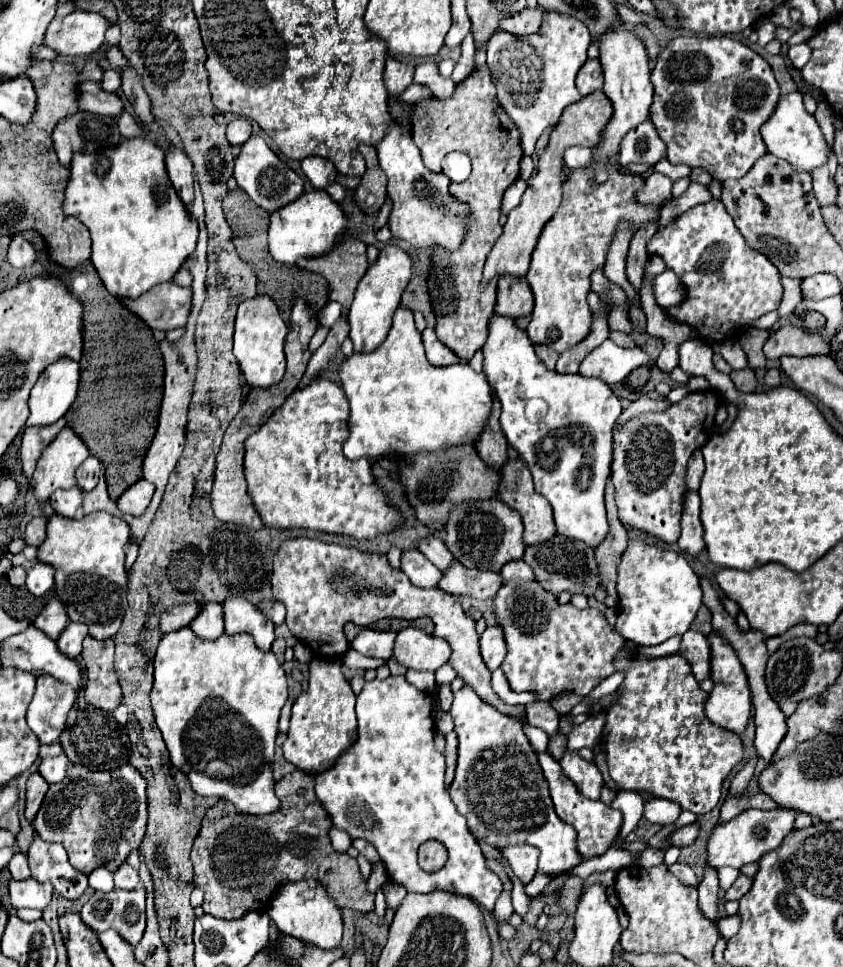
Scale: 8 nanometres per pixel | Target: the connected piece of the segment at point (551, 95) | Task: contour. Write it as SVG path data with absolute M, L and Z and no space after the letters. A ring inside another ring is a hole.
M544 12L544 22L536 34L520 38L498 30L488 42L488 68L496 86L496 100L516 124L516 130L520 132L520 146L526 156L534 152L534 144L540 134L560 122L564 108L582 98L576 88L576 74L586 60L590 42L592 36L584 24L576 18L552 12Z

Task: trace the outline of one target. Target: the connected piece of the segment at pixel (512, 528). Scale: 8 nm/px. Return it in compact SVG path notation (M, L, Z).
M498 498L490 500L468 500L454 504L450 516L444 524L444 544L452 556L468 568L500 572L500 568L510 560L520 560L524 556L522 542L522 518L516 510L504 506Z

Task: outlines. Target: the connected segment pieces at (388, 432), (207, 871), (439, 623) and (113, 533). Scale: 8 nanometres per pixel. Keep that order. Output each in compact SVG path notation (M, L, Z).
M404 306L396 310L390 334L380 348L368 354L354 352L340 364L340 380L344 394L350 402L350 438L348 442L344 442L344 454L350 460L362 456L380 458L388 454L410 458L424 452L456 448L460 444L476 448L492 412L492 392L484 374L474 372L464 362L452 364L448 368L432 366L424 356L420 332L414 326L412 312Z
M294 770L276 782L276 796L280 798L280 810L266 816L244 816L234 810L230 802L220 800L210 806L204 814L200 834L192 846L194 862L194 886L204 892L204 912L214 918L240 918L248 910L266 910L272 894L290 882L316 880L326 886L328 896L342 906L342 910L370 912L374 908L374 896L366 892L366 884L360 878L360 870L354 858L338 854L332 850L328 830L332 828L332 818L314 794L314 776L302 770Z
M308 538L288 540L274 558L272 592L274 598L286 606L286 624L290 632L316 654L332 658L344 656L348 650L348 640L342 634L346 622L370 626L382 618L415 620L428 616L436 624L434 636L444 638L452 648L448 664L456 670L458 678L480 694L488 706L506 716L514 716L522 724L528 722L524 706L508 706L500 702L498 694L492 690L492 672L480 656L480 634L476 632L474 620L464 614L460 602L442 590L416 590L402 570L390 568L386 556L362 554L354 548Z
M94 512L80 520L66 516L50 516L48 538L38 548L38 560L54 566L56 594L64 602L72 622L84 622L92 638L112 638L128 608L128 572L126 572L126 544L130 542L130 528L122 518L108 512Z

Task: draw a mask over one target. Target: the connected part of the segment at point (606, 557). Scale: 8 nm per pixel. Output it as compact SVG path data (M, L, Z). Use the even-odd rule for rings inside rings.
M612 476L608 478L606 484L606 510L608 510L608 524L610 524L610 532L604 538L604 542L598 544L596 548L596 560L600 564L600 574L604 580L604 586L608 590L608 598L606 598L606 606L616 608L618 604L618 594L616 594L616 578L618 578L618 566L620 566L620 558L626 550L628 544L628 532L620 526L620 520L616 516L616 504L614 504L614 484L612 484Z

